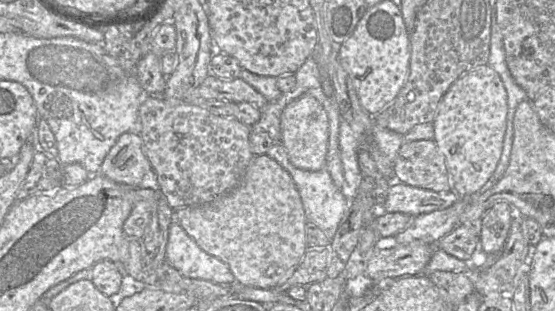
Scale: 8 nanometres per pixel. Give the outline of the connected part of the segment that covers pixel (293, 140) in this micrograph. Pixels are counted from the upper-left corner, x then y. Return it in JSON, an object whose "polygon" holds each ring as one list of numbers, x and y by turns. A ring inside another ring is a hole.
{"polygon":[[303,94,291,101,281,113,280,129,280,142,294,166,308,171,324,169,328,150,329,123,326,111,317,99]]}

